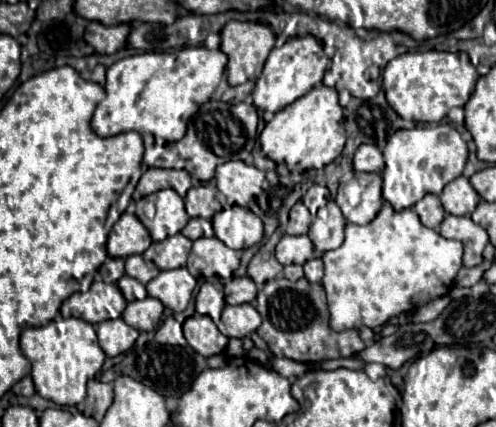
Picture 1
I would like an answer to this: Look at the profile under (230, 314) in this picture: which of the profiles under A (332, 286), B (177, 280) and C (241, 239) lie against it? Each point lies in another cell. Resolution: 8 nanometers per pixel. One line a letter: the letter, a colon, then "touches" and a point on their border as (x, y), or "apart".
A: apart
B: apart
C: apart

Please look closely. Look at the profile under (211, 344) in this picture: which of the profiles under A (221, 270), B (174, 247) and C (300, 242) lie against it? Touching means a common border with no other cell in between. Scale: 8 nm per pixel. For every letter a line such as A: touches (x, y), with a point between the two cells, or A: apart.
A: apart
B: apart
C: apart

